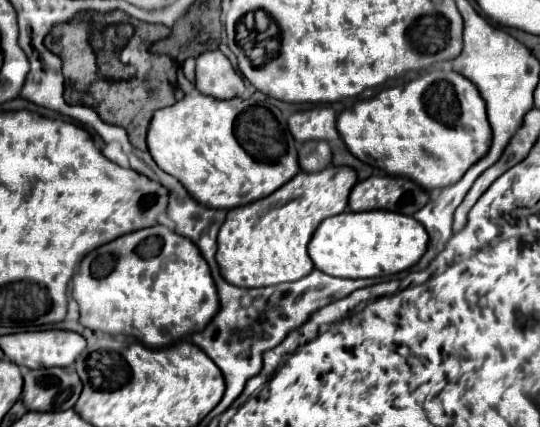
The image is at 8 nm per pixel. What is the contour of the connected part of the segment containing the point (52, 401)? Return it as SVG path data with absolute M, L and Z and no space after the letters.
M74 367L34 369L24 375L22 401L28 411L72 409L82 393L82 383Z

